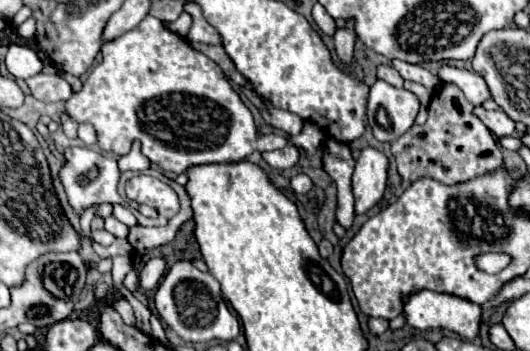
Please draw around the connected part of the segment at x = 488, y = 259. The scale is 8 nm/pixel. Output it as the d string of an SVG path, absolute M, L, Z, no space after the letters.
M484 253L476 259L476 263L486 273L498 273L500 269L504 269L510 263L510 257L502 255L502 253Z

